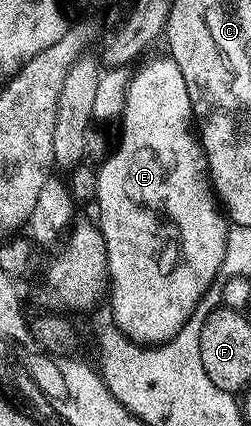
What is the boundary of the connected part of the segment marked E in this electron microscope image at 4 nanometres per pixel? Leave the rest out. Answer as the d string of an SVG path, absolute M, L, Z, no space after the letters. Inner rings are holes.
M170 57L150 58L133 72L120 123L122 139L97 179L96 225L106 241L114 321L132 340L157 344L174 338L184 328L208 287L221 275L228 222L210 180L210 165L196 133L184 76Z

